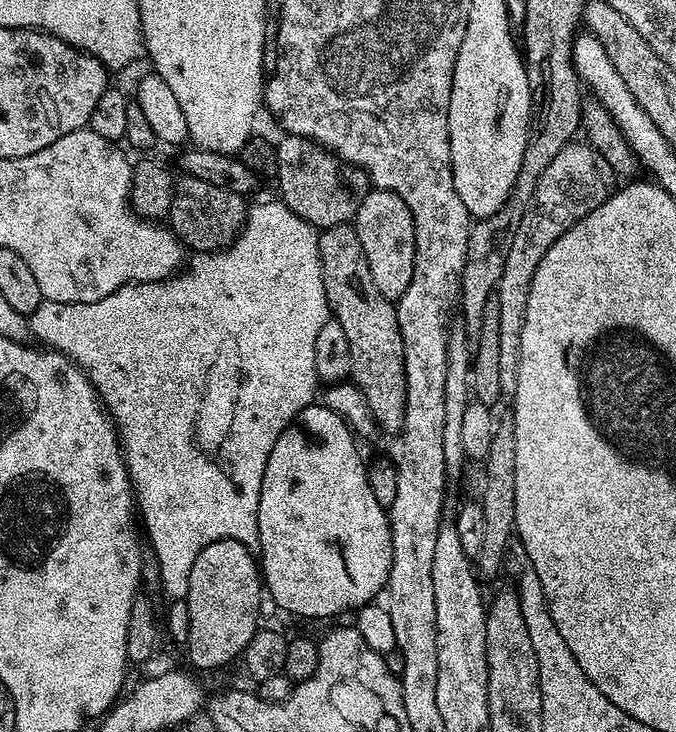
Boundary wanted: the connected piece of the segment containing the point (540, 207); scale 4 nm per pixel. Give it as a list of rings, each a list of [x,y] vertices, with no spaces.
[[[573,142],[563,148],[550,166],[546,166],[546,171],[538,178],[538,190],[536,198],[532,201],[532,207],[522,218],[522,226],[518,226],[518,234],[514,234],[514,242],[510,246],[510,254],[506,254],[506,266],[502,266],[502,278],[496,283],[494,289],[494,298],[498,301],[499,310],[499,328],[498,328],[498,362],[501,366],[502,393],[505,397],[515,397],[516,387],[518,386],[518,362],[520,361],[520,351],[522,350],[522,326],[526,322],[526,302],[530,299],[530,284],[534,282],[534,270],[538,262],[562,238],[562,234],[569,232],[577,222],[586,218],[606,198],[610,198],[614,189],[617,187],[618,177],[612,171],[610,162],[602,158],[598,149],[592,147],[587,142]]]

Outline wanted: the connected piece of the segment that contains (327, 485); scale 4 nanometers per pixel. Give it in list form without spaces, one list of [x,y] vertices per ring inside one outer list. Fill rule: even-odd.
[[[313,402],[301,412],[296,413],[295,420],[285,423],[280,430],[278,442],[272,444],[270,458],[266,458],[266,474],[262,474],[262,494],[258,502],[258,534],[260,546],[258,563],[262,569],[262,584],[270,594],[274,594],[274,602],[281,613],[289,612],[292,616],[305,616],[308,620],[324,620],[327,616],[336,616],[339,612],[351,613],[366,604],[371,604],[376,596],[385,591],[392,565],[392,535],[388,525],[388,513],[378,504],[368,481],[366,460],[360,457],[357,437],[348,423],[334,410],[330,410],[323,402]]]

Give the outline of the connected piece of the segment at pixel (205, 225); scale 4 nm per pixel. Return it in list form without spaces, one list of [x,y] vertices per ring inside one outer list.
[[[181,175],[172,190],[166,224],[180,243],[191,251],[193,248],[196,254],[219,252],[230,247],[246,226],[249,205],[244,204],[244,200],[245,197],[234,190],[210,186],[210,182],[202,182],[202,178]]]

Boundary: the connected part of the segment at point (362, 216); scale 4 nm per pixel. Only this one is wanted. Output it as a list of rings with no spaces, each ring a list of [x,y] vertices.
[[[372,188],[358,206],[354,227],[358,242],[362,242],[362,250],[370,266],[370,275],[374,278],[374,286],[378,286],[379,292],[388,300],[400,300],[410,287],[410,278],[414,278],[416,247],[414,218],[410,214],[410,206],[406,206],[406,202],[402,202],[402,198],[398,198],[398,194],[390,190]]]

